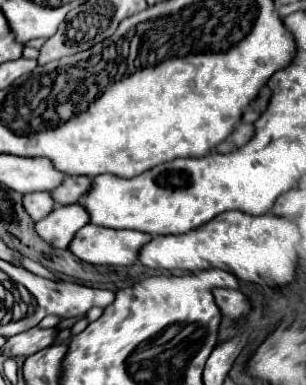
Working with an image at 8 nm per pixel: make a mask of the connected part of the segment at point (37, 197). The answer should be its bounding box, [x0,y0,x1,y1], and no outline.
[24,192,54,220]

